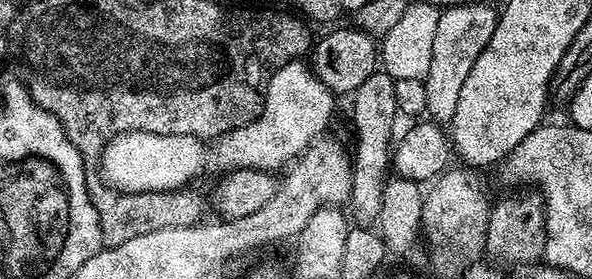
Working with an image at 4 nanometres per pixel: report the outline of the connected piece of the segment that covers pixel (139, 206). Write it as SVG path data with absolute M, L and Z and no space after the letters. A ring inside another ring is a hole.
M87 180L86 186L92 199L92 207L96 207L98 212L105 247L118 247L128 239L164 228L192 227L203 220L202 212L206 209L206 201L200 194L193 193L193 188L176 189L172 193L128 193L123 197L117 189L98 181ZM122 201L126 201L126 209L122 209Z

